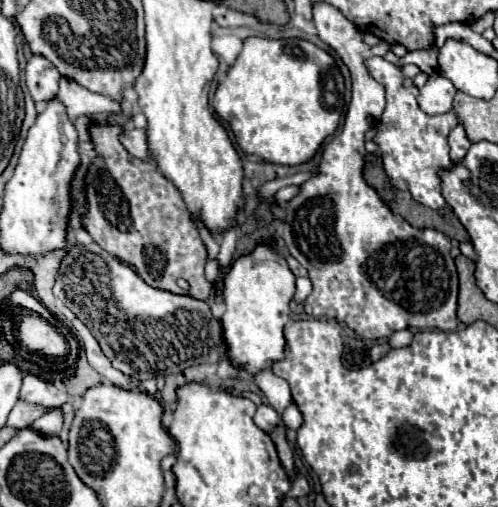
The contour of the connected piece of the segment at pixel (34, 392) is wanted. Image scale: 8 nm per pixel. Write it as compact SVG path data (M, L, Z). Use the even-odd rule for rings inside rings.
M34 373L24 375L20 399L30 401L30 403L38 403L44 407L62 407L64 403L72 401L72 397L64 389L56 387L54 381L46 379L42 375L34 375Z

